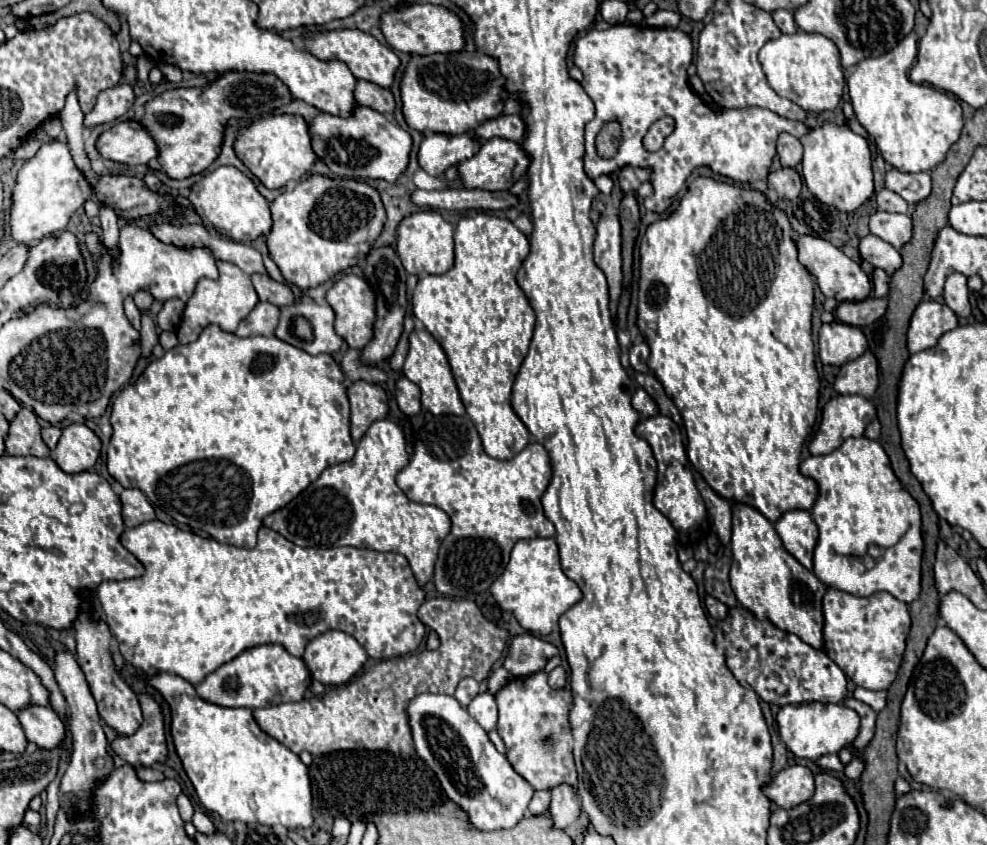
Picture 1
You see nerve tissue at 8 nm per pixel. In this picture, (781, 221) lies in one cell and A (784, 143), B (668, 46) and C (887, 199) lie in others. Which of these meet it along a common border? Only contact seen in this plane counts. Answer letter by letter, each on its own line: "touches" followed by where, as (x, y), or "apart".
A: apart
B: touches (684, 188)
C: apart

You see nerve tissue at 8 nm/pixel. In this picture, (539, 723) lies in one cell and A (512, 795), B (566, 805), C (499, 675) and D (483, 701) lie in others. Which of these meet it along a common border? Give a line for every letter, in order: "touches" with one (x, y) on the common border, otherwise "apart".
A: touches (519, 773)
B: touches (564, 783)
C: touches (503, 685)
D: touches (497, 711)

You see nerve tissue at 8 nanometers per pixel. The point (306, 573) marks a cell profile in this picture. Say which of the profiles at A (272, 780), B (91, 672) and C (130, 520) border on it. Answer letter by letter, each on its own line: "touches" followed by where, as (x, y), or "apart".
A: touches (174, 675)
B: touches (109, 628)
C: touches (140, 523)

